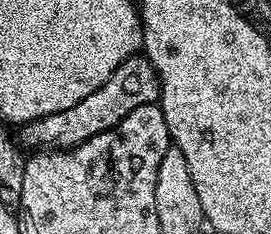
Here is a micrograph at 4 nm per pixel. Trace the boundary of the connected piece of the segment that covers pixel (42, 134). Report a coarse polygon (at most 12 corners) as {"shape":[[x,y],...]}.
{"shape":[[146,55],[118,64],[77,106],[24,124],[27,150],[76,148],[156,103]]}

